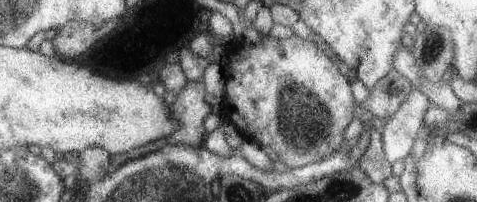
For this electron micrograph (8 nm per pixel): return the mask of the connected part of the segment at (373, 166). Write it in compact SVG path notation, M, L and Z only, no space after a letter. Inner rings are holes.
M372 129L369 132L371 133L370 144L361 158L357 161L357 166L375 184L382 184L384 179L392 175L392 164L386 159L383 152L381 129Z

